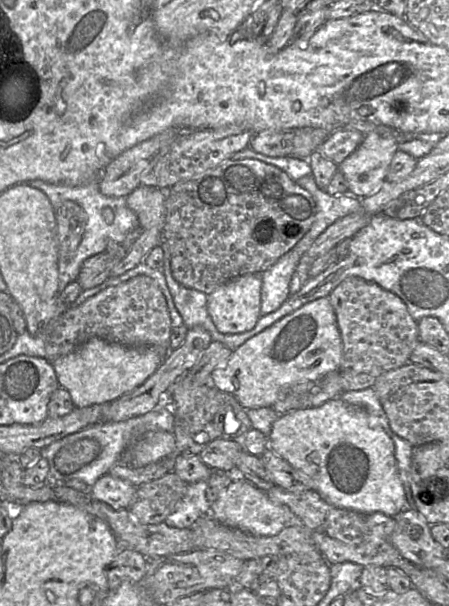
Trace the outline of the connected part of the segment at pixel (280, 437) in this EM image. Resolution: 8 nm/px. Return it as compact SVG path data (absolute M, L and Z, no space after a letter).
M340 396L317 407L302 407L281 414L267 438L268 448L301 473L307 488L319 492L331 505L361 513L382 512L392 517L407 508L393 440L364 409L346 403Z

